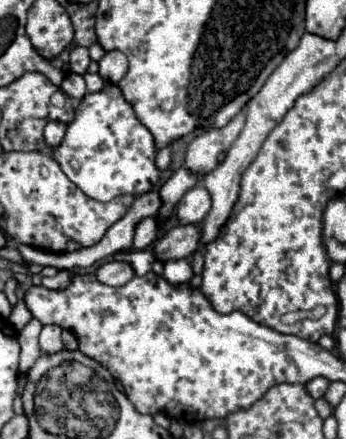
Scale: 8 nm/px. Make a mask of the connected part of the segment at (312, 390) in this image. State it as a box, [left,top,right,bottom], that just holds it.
[307,377,329,399]

